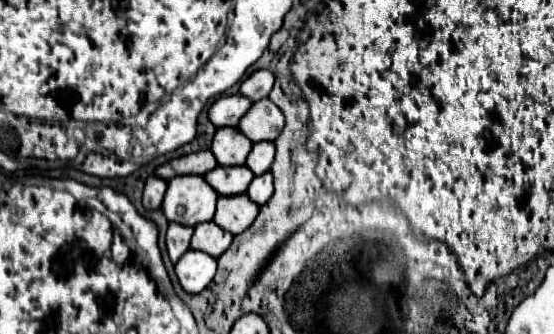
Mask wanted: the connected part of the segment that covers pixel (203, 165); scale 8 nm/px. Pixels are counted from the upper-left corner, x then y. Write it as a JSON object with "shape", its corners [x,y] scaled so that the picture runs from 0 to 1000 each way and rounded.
{"shape":[[[363,449],[363,455],[348,455],[327,473],[305,479],[301,491],[280,509],[280,527],[291,527],[294,539],[309,539],[323,521],[363,521],[366,527],[377,509],[384,509],[384,497],[392,497],[392,479],[381,461],[381,449]]]}

